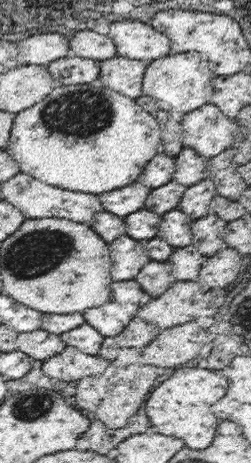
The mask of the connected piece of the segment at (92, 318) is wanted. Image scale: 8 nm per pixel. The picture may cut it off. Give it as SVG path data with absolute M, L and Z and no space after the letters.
M136 279L113 281L109 287L107 304L82 312L86 323L96 328L104 337L114 337L123 332L137 311L153 299Z

